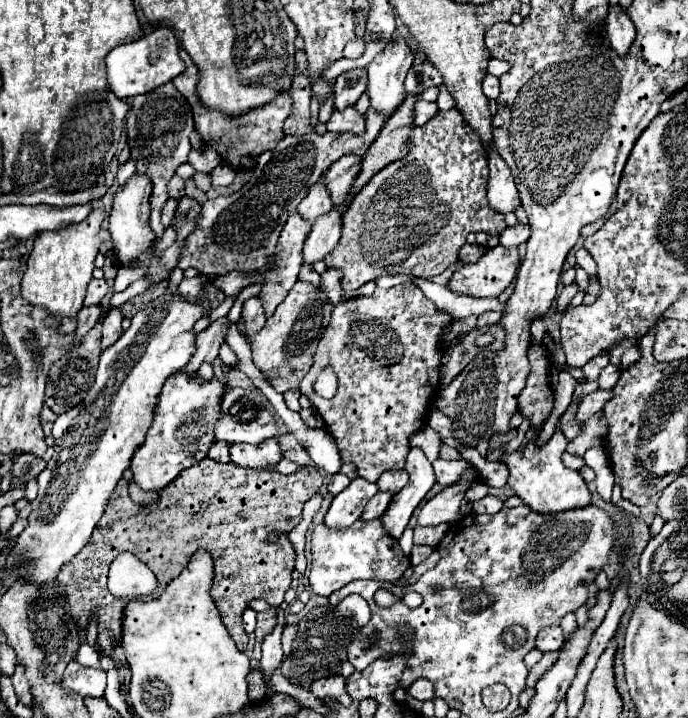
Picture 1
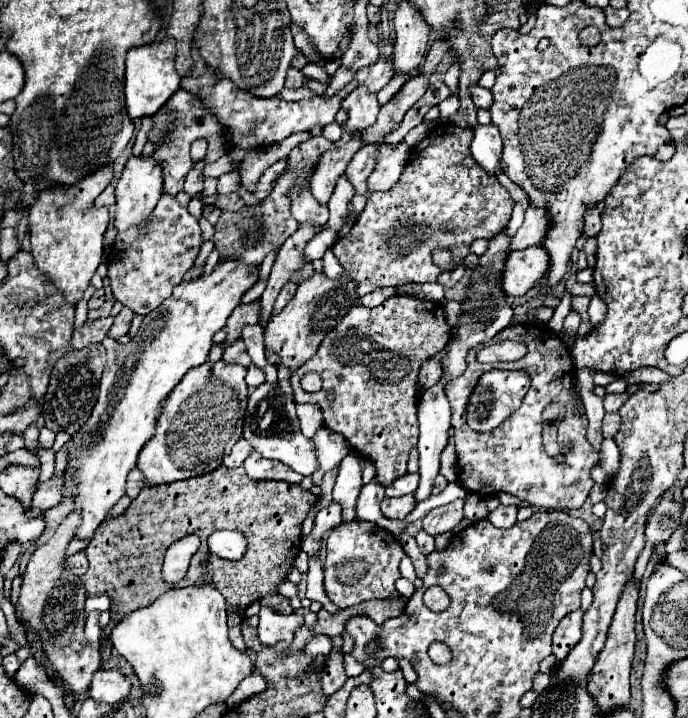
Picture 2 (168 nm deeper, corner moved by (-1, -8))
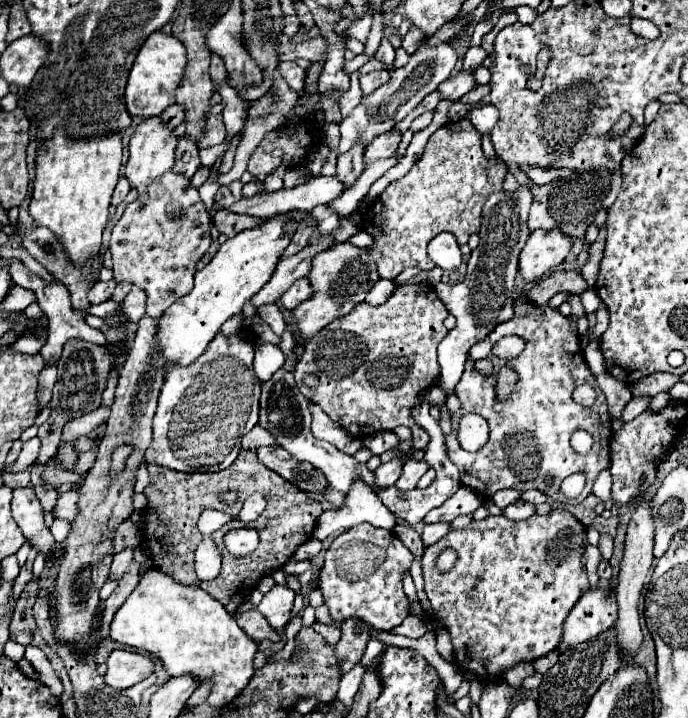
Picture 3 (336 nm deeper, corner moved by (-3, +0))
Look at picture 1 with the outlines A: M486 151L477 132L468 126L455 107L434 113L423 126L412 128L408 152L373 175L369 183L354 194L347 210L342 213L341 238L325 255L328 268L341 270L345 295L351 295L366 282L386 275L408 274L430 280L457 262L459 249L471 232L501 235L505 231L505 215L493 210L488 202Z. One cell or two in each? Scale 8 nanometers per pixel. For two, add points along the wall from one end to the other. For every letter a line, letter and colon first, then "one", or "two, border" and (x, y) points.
A: one

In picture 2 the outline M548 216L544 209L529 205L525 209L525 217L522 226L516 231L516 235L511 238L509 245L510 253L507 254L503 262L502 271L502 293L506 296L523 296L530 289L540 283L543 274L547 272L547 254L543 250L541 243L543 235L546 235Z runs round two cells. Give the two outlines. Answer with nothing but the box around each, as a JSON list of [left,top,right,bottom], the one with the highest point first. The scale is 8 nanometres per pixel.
[[510,205,548,251],[502,246,547,296]]

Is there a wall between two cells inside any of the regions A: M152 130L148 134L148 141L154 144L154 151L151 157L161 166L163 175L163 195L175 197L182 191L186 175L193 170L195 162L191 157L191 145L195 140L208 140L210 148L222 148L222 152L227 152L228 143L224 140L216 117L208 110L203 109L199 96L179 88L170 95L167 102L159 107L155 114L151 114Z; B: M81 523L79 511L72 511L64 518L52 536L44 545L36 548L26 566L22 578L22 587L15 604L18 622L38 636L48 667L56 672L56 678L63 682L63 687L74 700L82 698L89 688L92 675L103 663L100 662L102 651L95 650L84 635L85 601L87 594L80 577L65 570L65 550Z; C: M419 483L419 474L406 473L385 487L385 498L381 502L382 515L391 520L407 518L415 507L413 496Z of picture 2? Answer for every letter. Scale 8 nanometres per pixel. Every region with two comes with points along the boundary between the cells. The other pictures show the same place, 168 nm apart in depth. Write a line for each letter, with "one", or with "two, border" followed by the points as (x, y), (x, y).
A: one
B: one
C: two, border (412, 495), (398, 496), (385, 497)

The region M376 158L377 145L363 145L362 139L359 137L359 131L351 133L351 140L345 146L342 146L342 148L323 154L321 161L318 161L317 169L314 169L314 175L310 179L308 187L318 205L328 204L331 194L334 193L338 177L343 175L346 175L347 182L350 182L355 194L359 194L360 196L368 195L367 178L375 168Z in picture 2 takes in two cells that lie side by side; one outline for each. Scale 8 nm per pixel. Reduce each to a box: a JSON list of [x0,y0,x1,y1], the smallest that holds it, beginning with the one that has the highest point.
[[308,131,362,205],[344,145,377,196]]

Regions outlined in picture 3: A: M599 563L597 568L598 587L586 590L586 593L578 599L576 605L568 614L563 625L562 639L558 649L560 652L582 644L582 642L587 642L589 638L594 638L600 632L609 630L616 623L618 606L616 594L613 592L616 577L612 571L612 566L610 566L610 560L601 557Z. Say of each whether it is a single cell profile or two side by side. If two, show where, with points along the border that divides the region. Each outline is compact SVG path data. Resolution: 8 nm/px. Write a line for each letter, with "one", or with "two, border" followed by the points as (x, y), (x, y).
A: one

